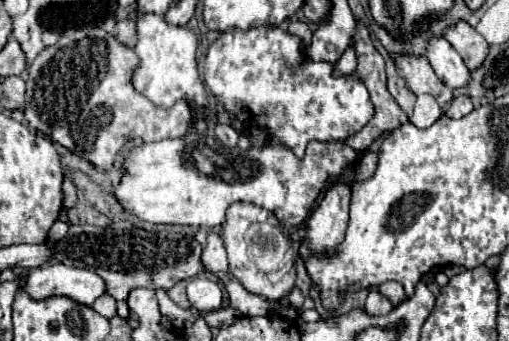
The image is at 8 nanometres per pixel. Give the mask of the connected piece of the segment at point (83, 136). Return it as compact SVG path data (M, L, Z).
M94 27L94 29L78 29L66 31L56 45L46 47L30 65L28 81L26 81L26 107L24 115L28 125L54 143L60 143L74 155L80 155L88 163L92 163L98 171L108 171L116 161L118 153L130 139L142 139L144 143L154 143L162 139L178 139L184 137L192 125L192 109L186 99L176 101L170 109L156 107L142 93L138 93L132 85L132 75L138 69L140 59L134 49L116 41L110 33Z

